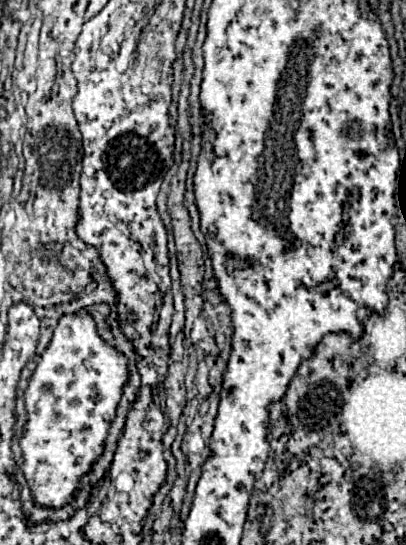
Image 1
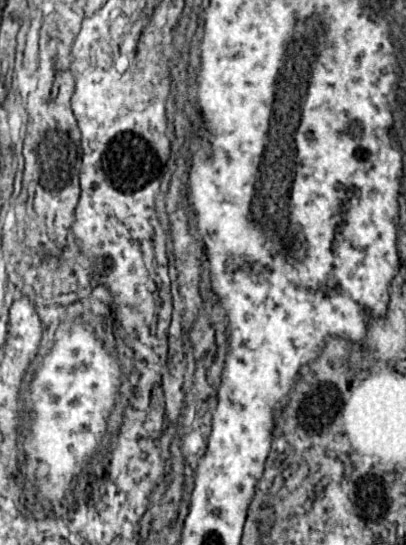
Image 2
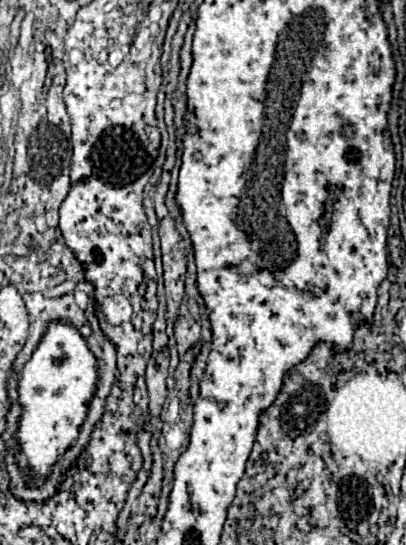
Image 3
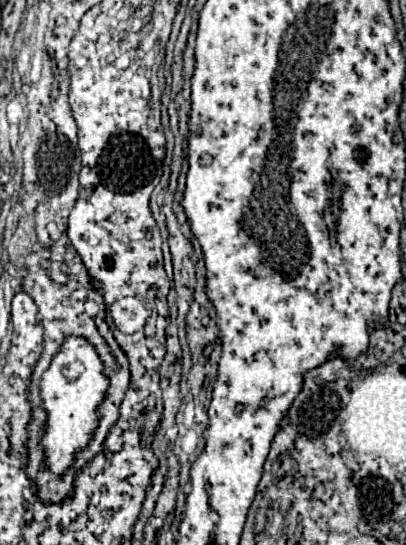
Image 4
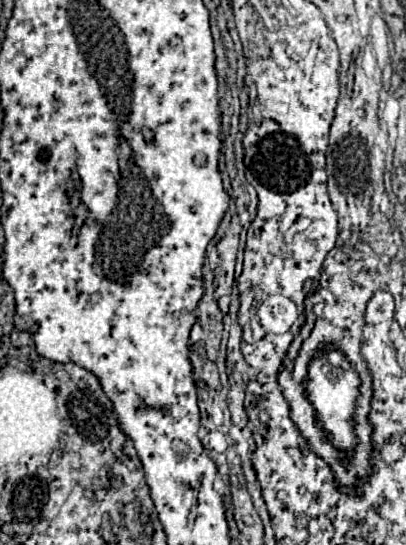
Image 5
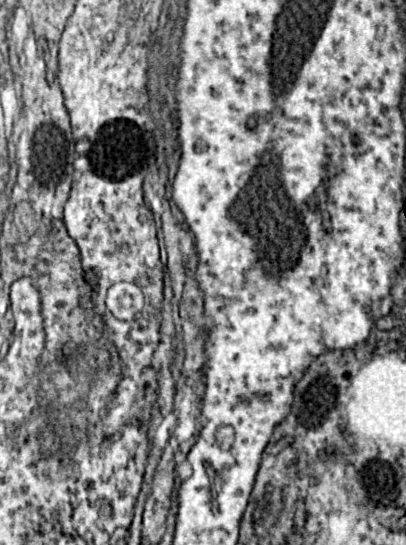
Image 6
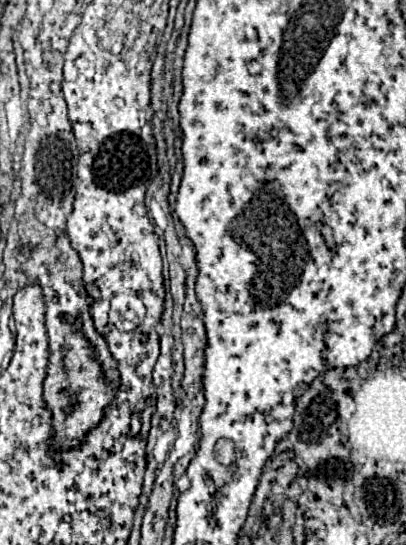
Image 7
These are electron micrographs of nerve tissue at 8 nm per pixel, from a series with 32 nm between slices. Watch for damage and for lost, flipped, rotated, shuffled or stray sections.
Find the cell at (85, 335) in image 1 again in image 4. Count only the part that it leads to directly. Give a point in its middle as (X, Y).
(72, 389)

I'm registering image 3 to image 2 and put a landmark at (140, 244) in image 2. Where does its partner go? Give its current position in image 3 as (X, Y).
(129, 238)

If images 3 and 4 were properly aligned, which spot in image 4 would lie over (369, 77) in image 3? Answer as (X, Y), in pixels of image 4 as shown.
(375, 76)

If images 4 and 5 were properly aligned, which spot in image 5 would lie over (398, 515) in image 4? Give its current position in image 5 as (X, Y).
(7, 515)

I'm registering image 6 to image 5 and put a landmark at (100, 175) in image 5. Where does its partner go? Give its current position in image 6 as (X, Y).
(301, 160)

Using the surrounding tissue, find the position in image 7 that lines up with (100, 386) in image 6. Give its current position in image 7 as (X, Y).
(101, 398)

